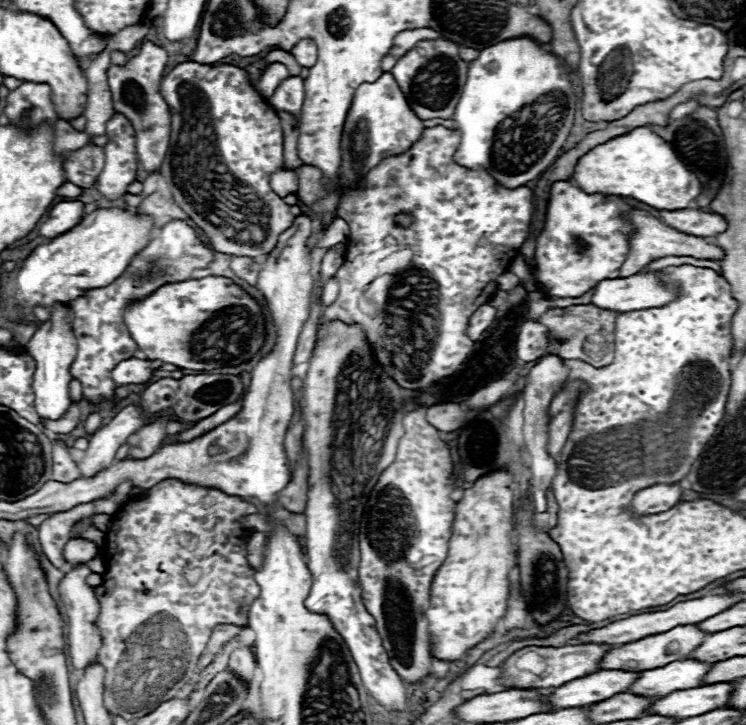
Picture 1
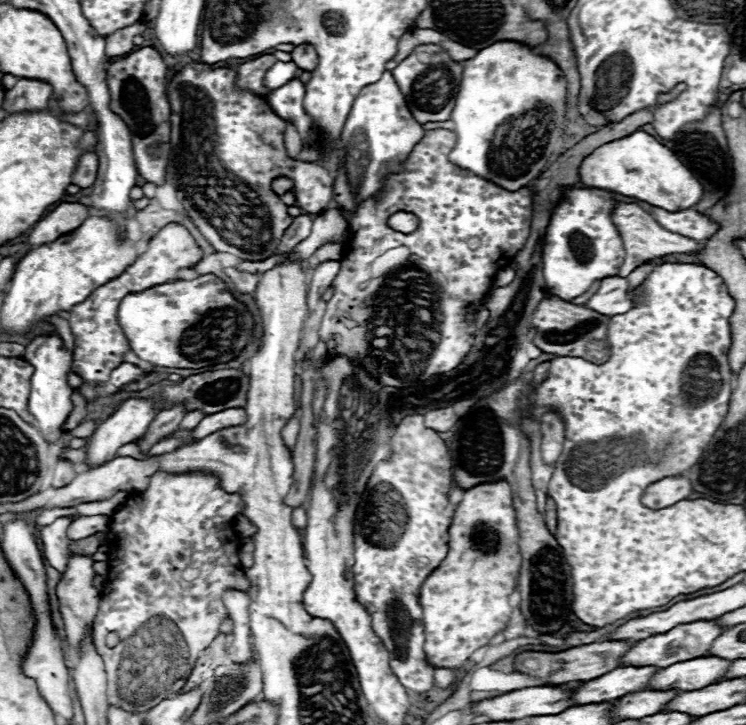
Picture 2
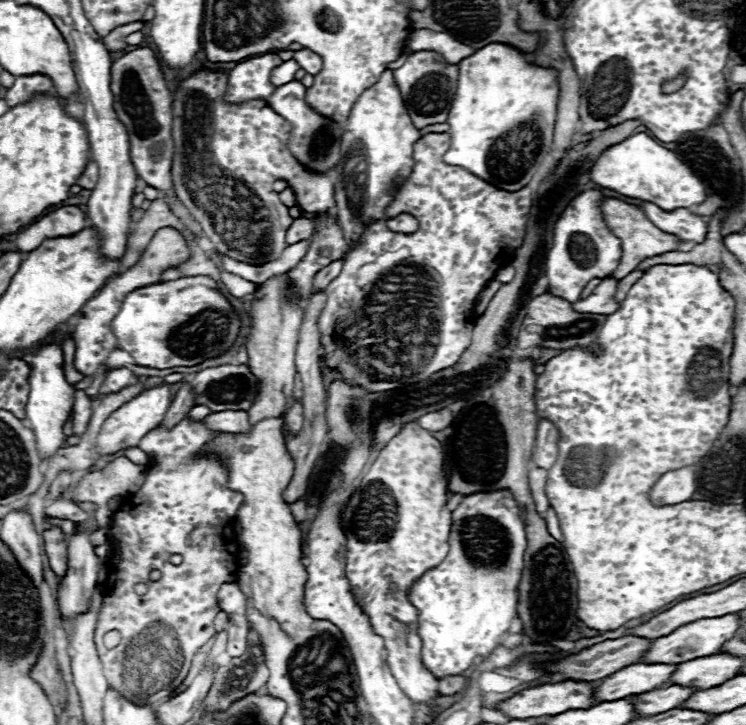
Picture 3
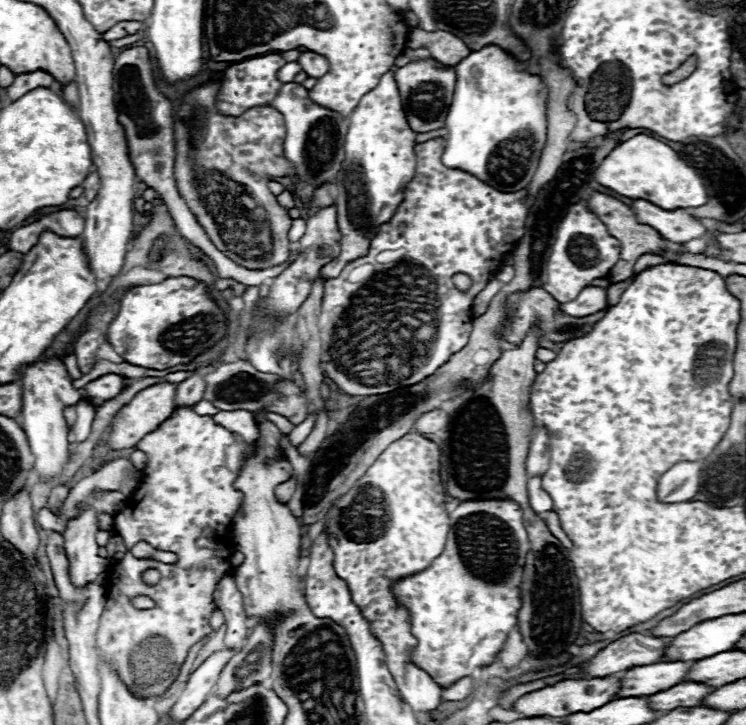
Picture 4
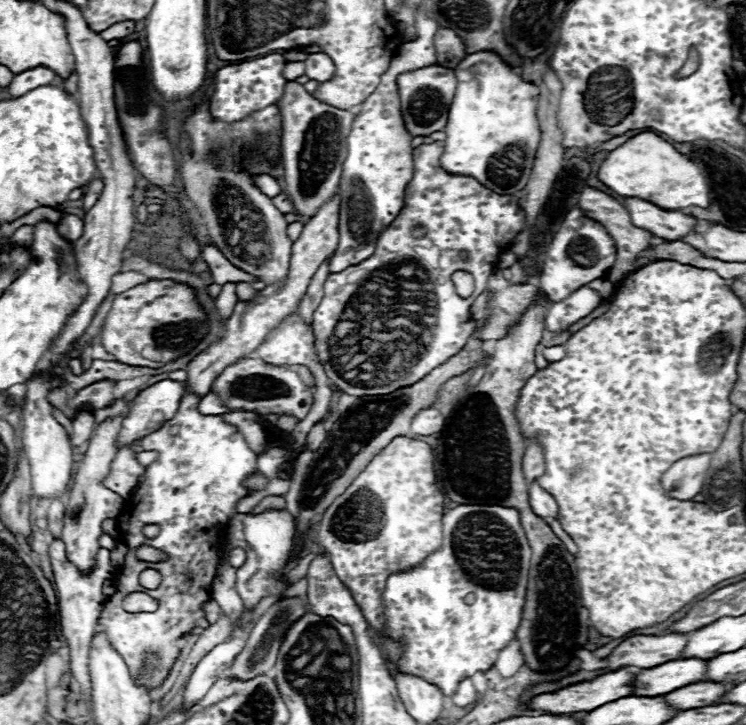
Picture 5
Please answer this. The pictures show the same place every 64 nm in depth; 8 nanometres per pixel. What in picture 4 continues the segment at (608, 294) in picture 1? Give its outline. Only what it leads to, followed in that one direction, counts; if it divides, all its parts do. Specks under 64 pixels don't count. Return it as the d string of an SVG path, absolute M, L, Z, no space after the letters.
M588 286L578 294L576 300L562 304L562 310L570 316L588 316L604 308L608 308L608 294L606 288L600 286Z

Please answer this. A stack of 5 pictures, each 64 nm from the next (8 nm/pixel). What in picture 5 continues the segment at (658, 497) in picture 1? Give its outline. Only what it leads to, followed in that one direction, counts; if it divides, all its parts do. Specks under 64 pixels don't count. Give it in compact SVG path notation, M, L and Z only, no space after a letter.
M710 454L690 456L674 462L662 476L664 492L676 500L692 500L702 490L708 466Z

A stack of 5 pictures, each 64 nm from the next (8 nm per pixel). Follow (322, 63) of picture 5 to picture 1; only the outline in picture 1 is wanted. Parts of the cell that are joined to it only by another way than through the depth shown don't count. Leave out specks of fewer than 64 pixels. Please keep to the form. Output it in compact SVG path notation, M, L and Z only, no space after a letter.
M306 38L306 40L300 40L300 42L292 48L292 52L290 52L290 54L296 58L296 62L298 62L300 66L310 68L310 66L314 66L314 64L316 64L318 48L314 46L314 40Z

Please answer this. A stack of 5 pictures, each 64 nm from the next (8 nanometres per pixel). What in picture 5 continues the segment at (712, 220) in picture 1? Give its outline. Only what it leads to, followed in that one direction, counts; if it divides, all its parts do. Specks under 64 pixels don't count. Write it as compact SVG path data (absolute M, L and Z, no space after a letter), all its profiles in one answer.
M626 198L624 206L628 208L634 226L650 230L654 236L670 242L682 240L686 234L694 232L696 228L696 218L684 214L682 210L678 212L662 210L656 204L638 198Z

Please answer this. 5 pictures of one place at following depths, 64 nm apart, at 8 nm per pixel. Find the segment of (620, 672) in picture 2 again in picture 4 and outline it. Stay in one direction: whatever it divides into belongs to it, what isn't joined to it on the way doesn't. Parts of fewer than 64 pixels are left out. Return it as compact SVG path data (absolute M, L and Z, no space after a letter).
M656 662L648 666L632 666L620 674L620 698L650 696L684 682L692 662Z

